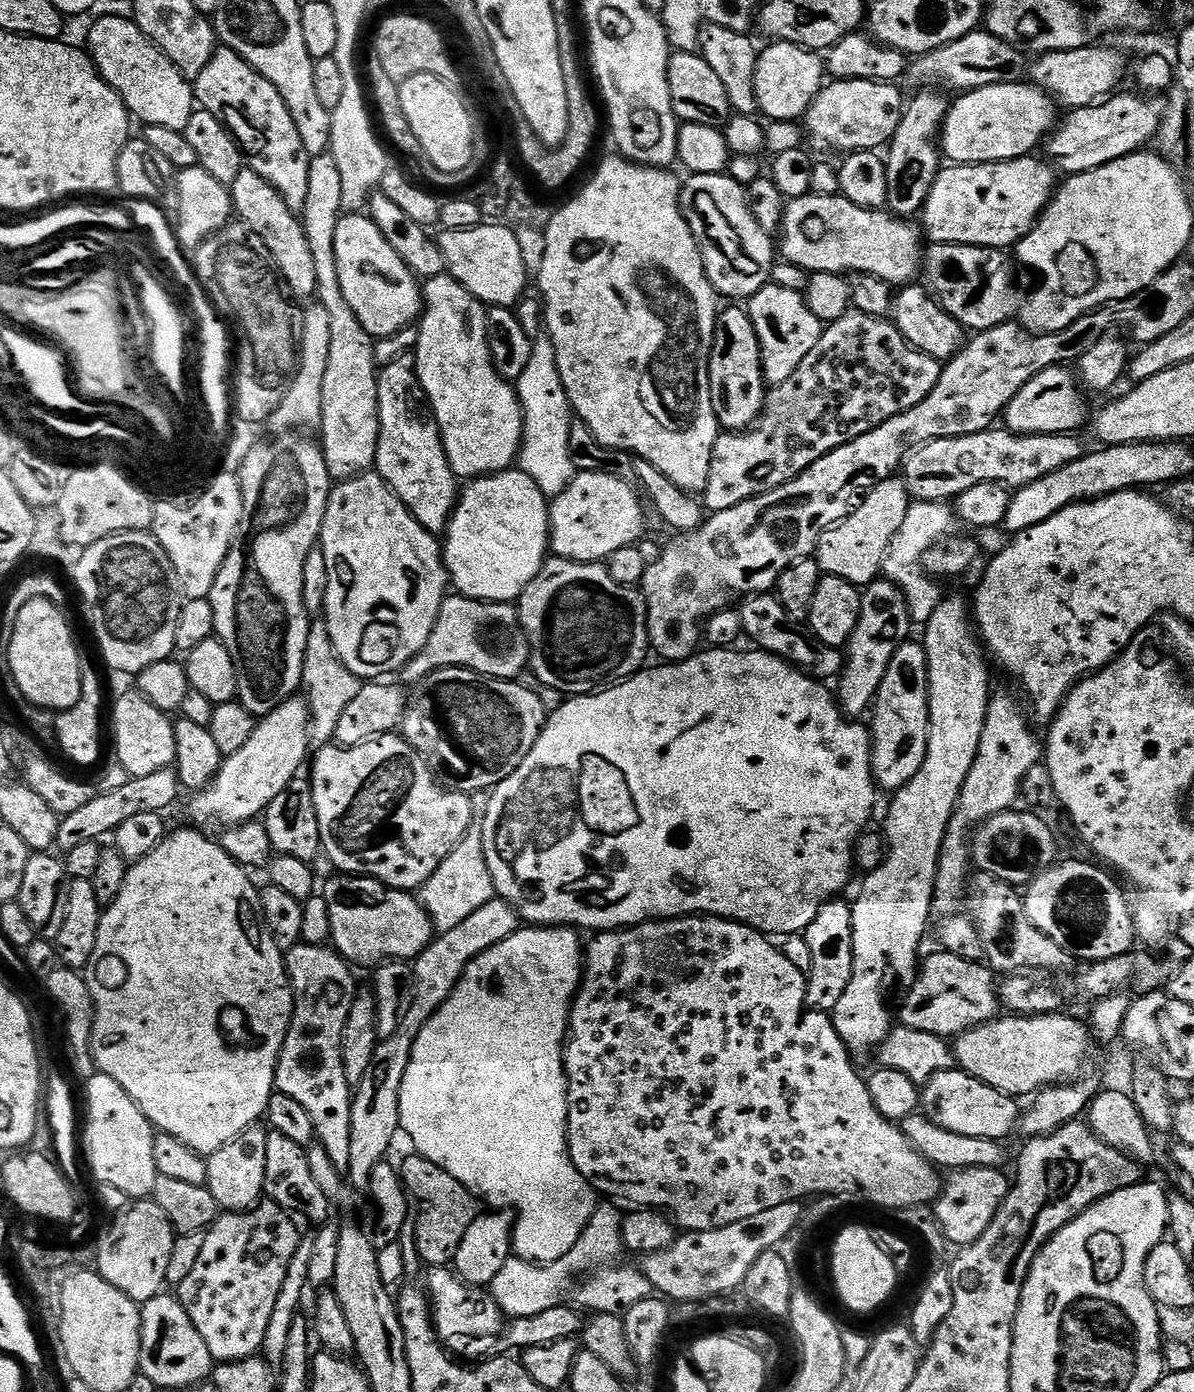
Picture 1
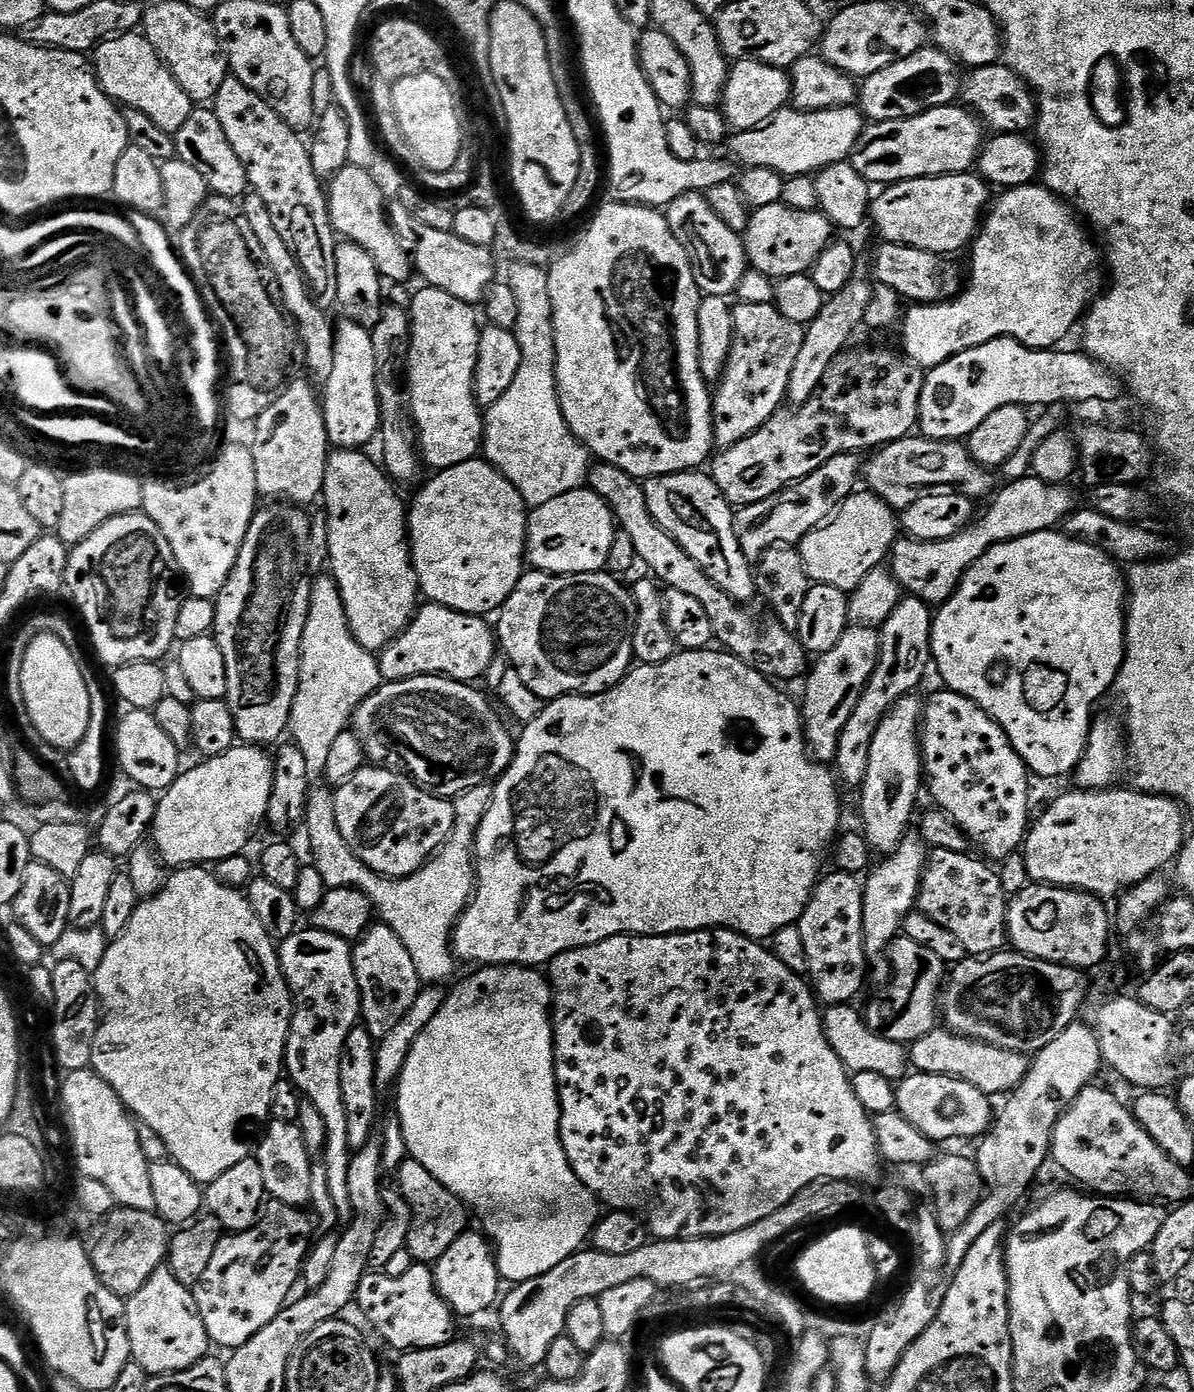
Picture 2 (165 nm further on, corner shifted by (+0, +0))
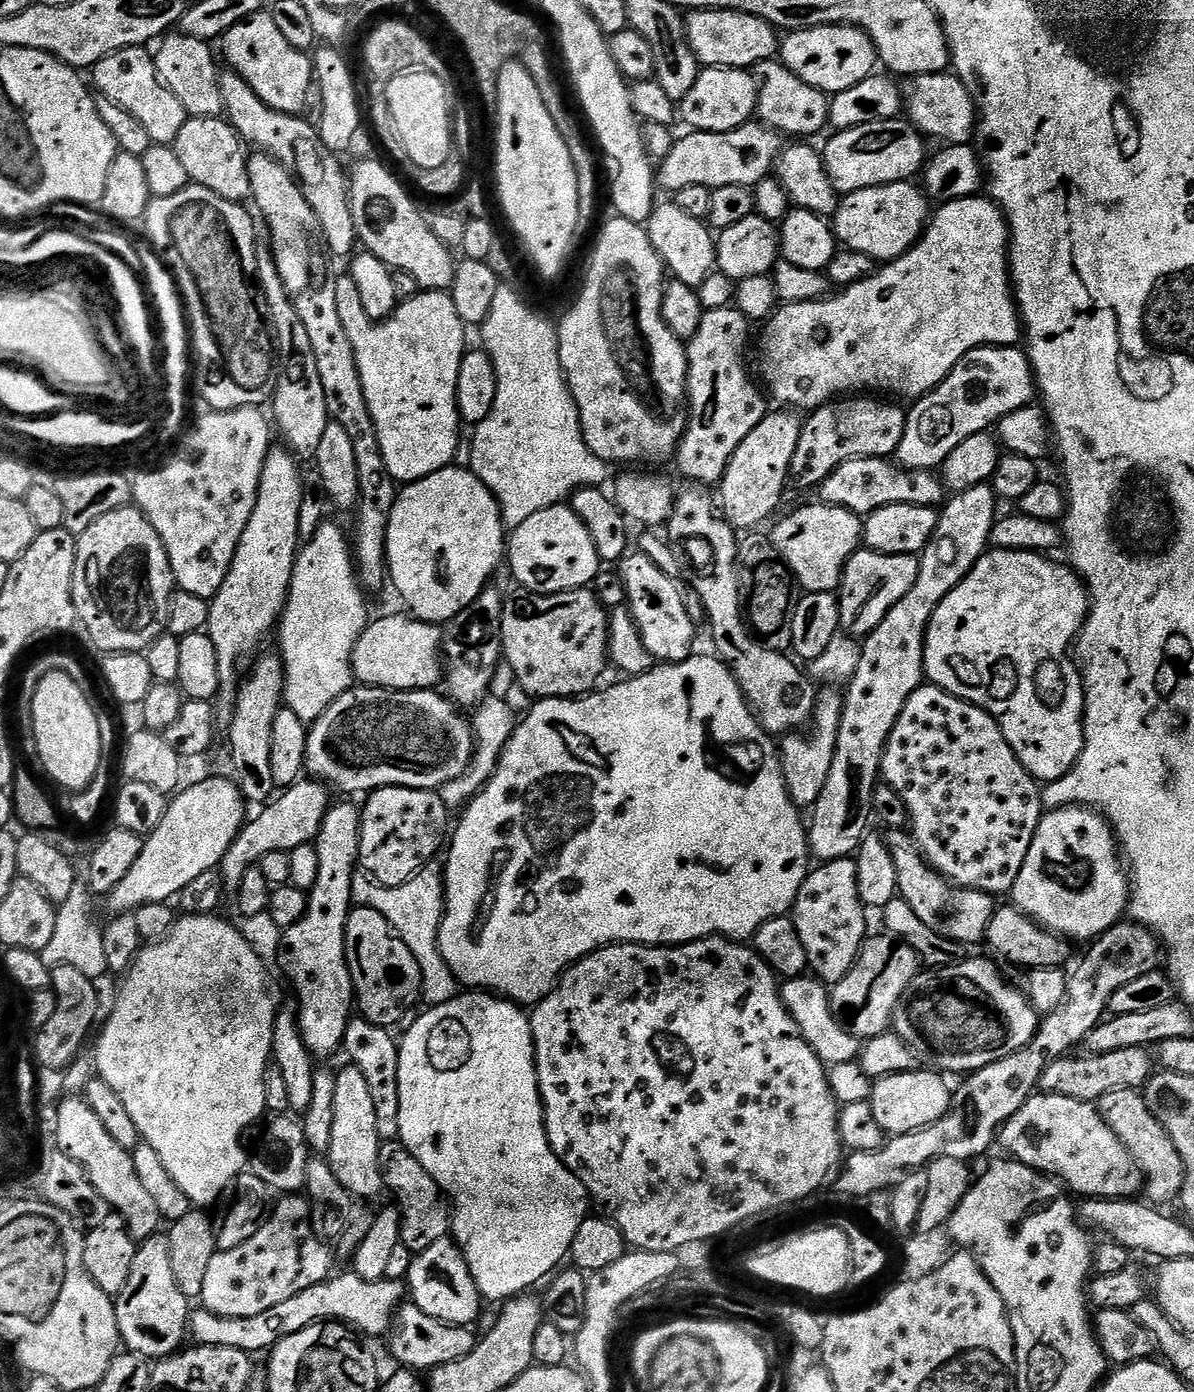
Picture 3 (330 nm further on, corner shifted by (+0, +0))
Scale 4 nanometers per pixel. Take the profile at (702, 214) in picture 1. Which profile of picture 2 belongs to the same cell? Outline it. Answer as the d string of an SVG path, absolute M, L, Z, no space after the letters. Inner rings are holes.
M698 192L674 198L674 202L667 205L666 215L670 230L688 250L701 293L704 296L731 297L750 267L741 233L730 230L730 226L710 210L707 195Z

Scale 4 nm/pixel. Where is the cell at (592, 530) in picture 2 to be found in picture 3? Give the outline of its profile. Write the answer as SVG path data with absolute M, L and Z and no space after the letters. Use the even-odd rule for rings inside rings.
M564 504L538 510L538 514L530 514L522 526L511 529L506 544L506 564L512 567L513 578L524 587L521 589L547 596L591 585L602 567L590 530L586 530L576 511Z

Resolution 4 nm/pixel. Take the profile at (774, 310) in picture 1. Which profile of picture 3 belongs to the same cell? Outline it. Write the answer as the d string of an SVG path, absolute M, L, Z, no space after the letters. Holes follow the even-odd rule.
M735 306L707 310L698 330L687 341L688 429L680 439L674 464L680 467L688 482L700 486L719 485L734 450L742 446L746 434L750 434L766 414L765 393L760 393L748 377L748 364L744 361L748 352L748 327L748 317Z

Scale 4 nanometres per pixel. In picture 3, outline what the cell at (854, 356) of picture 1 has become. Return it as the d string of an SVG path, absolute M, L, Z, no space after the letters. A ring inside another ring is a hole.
M856 394L851 398L837 398L815 409L809 415L812 417L803 421L798 450L794 450L792 459L791 479L804 488L815 489L832 471L842 466L842 462L867 456L891 457L898 442L902 442L908 417L903 407L900 409L884 400L887 399Z

